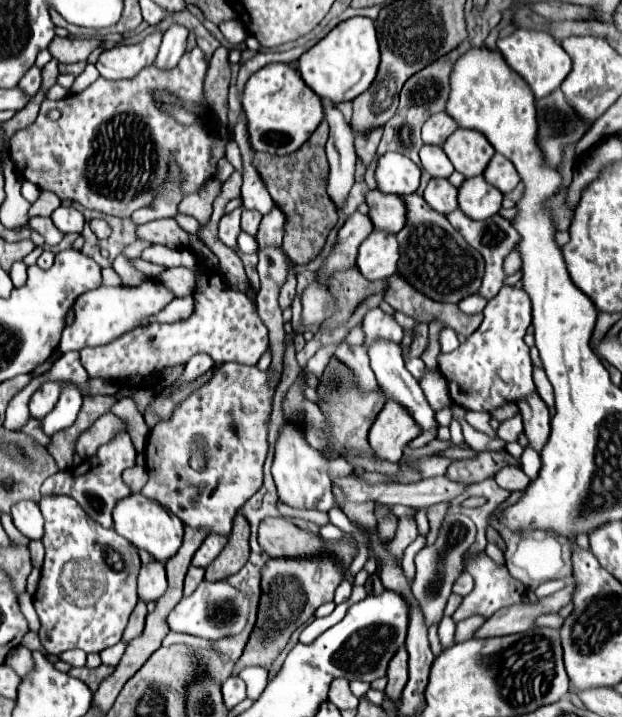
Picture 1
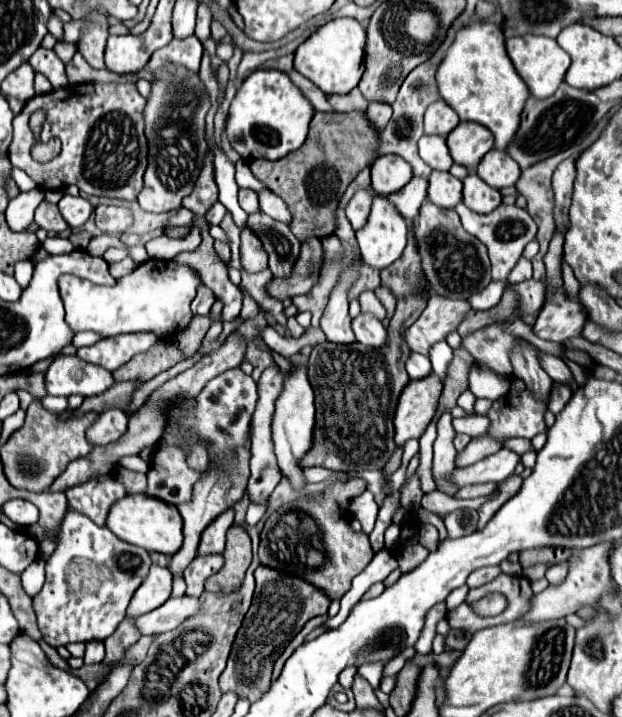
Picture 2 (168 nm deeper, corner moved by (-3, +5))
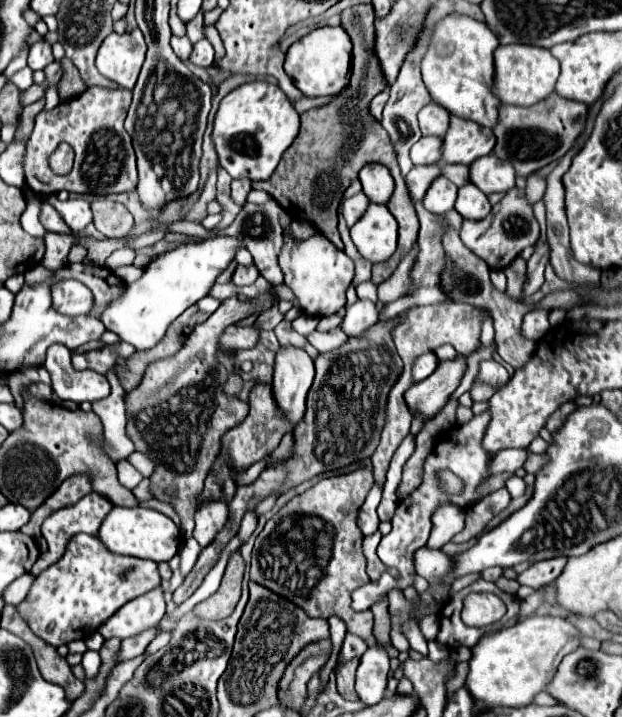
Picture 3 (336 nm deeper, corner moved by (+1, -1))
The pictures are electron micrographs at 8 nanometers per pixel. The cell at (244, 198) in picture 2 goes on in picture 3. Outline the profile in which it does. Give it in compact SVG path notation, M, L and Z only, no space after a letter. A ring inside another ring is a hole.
M234 179L232 181L232 199L234 199L234 203L238 203L240 207L244 207L244 203L246 203L246 197L248 197L248 193L250 193L250 181L248 179Z

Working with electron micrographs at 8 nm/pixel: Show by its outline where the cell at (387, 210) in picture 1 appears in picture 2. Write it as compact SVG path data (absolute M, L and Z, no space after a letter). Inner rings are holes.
M414 175L406 187L402 187L398 193L390 195L388 199L396 205L396 209L402 213L404 219L412 221L418 215L422 201L426 199L426 189L428 189L428 179Z

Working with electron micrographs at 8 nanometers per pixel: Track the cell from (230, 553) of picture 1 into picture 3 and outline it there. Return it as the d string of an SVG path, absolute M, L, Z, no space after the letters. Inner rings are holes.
M234 551L228 559L222 583L214 595L200 601L194 607L194 613L204 619L224 619L230 615L240 599L242 591L242 575L244 575L244 559L240 551Z

